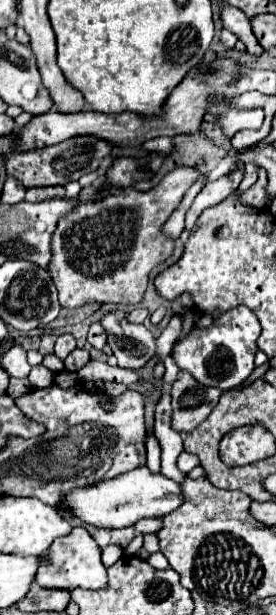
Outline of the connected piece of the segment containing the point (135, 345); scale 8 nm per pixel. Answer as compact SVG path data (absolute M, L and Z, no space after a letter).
M123 311L105 313L99 323L107 331L107 345L123 369L143 367L155 357L155 339L145 325L127 321Z

